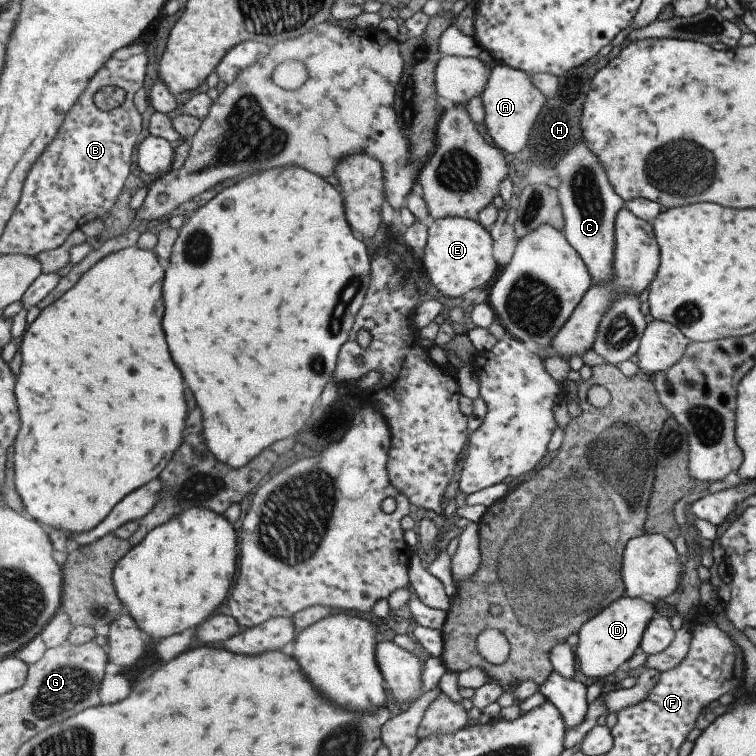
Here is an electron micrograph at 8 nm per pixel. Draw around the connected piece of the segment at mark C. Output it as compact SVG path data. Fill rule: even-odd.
M585 140L574 146L555 170L561 180L558 189L565 217L563 231L586 261L594 284L607 285L615 274L616 220L626 202L610 183L606 168Z

